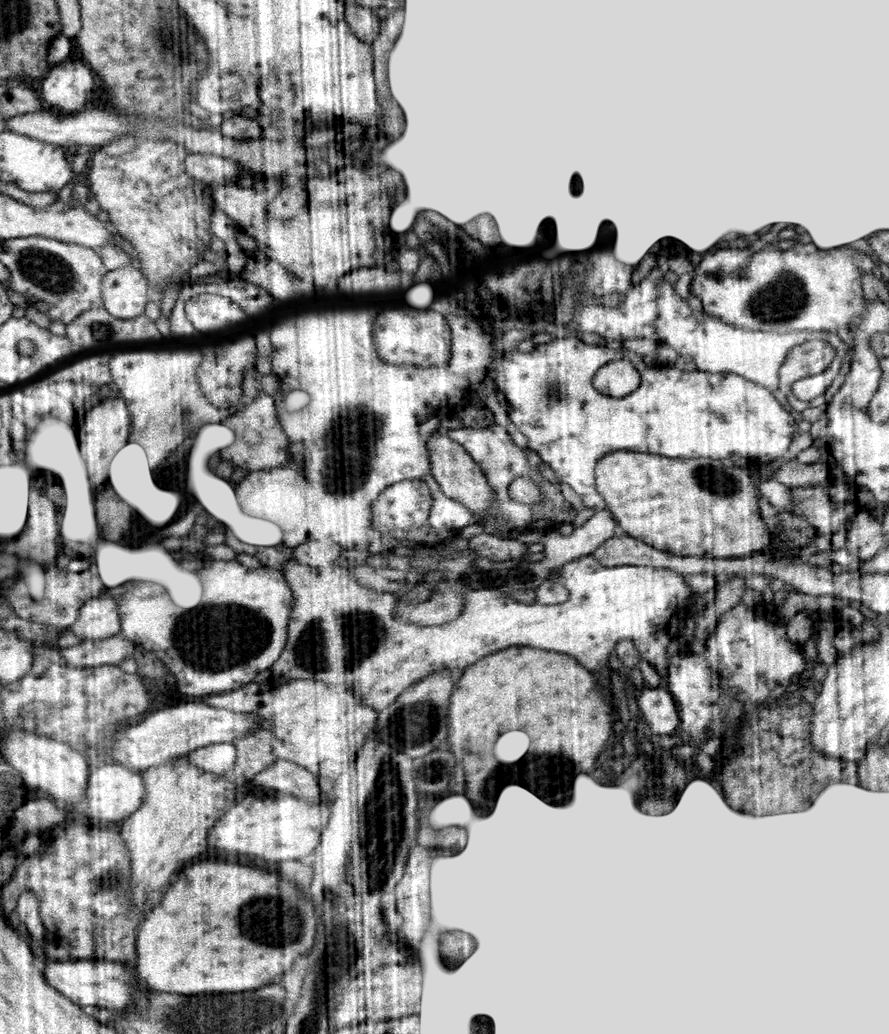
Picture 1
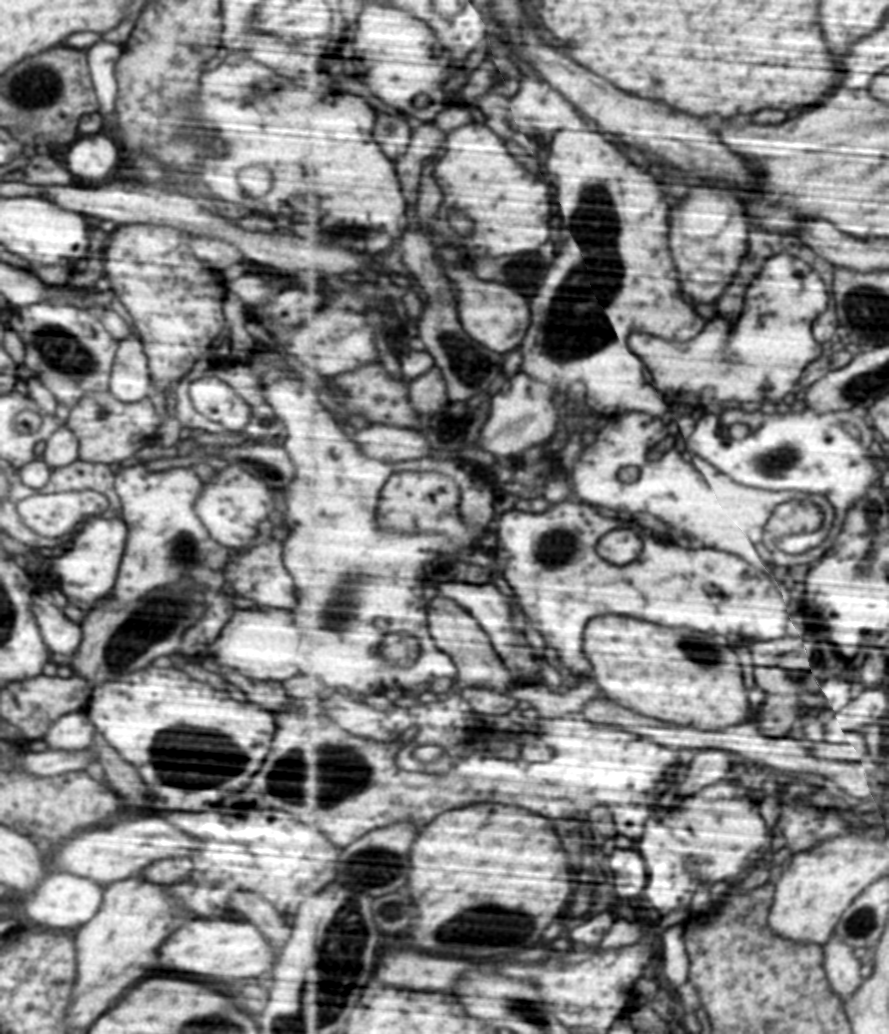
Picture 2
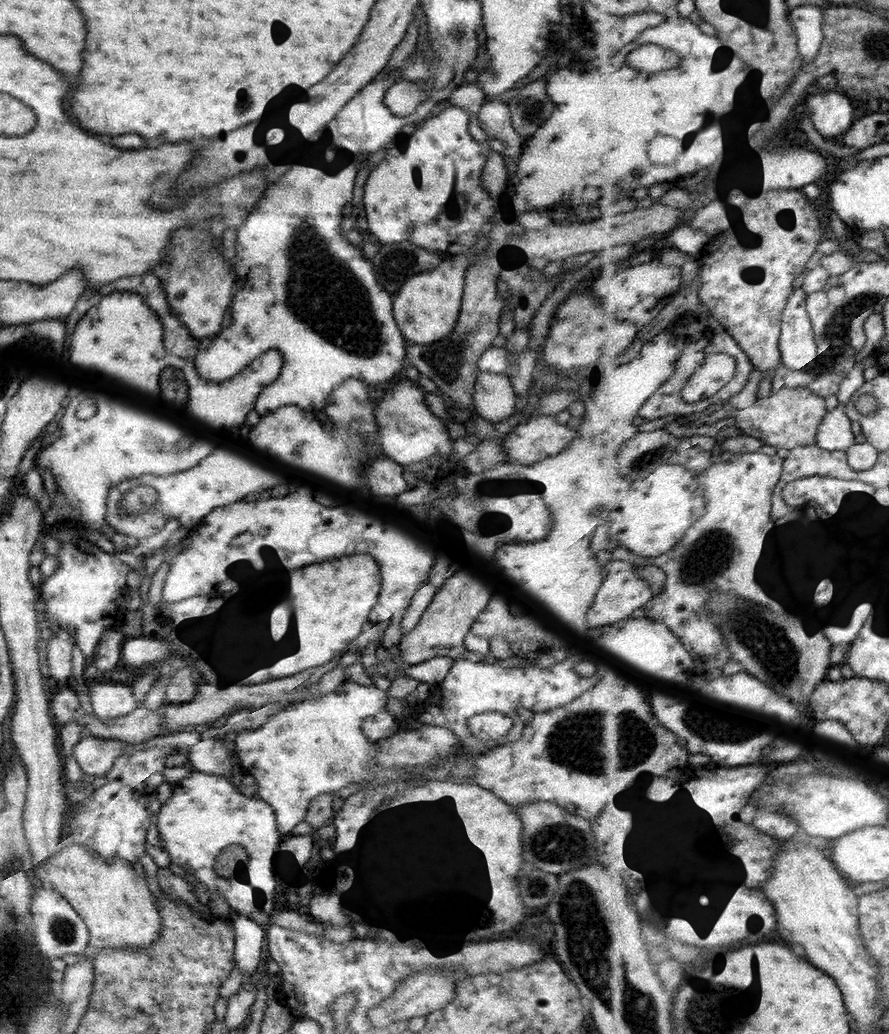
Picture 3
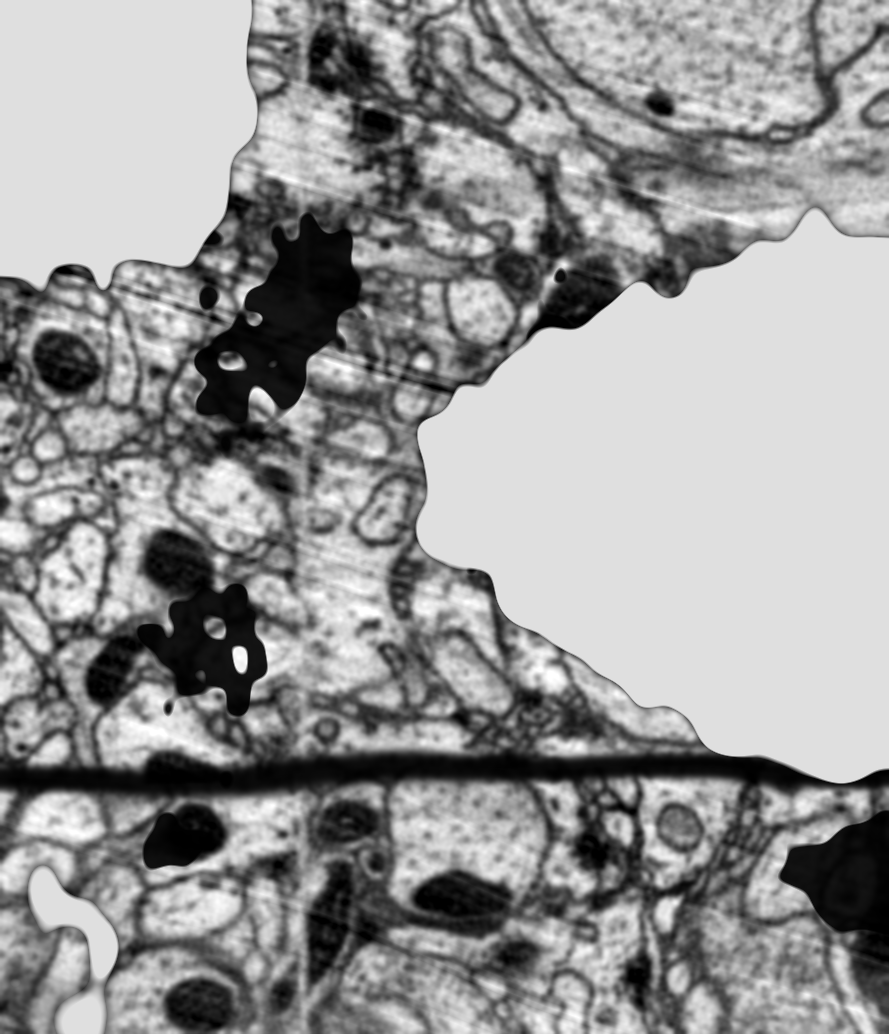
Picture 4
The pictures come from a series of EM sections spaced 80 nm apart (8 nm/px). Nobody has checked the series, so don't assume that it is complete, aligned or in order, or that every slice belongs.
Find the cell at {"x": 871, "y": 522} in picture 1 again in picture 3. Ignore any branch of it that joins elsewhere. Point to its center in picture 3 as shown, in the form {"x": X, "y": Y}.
{"x": 107, "y": 701}

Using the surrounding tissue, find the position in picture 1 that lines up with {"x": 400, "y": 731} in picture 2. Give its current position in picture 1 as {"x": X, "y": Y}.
{"x": 417, "y": 586}

